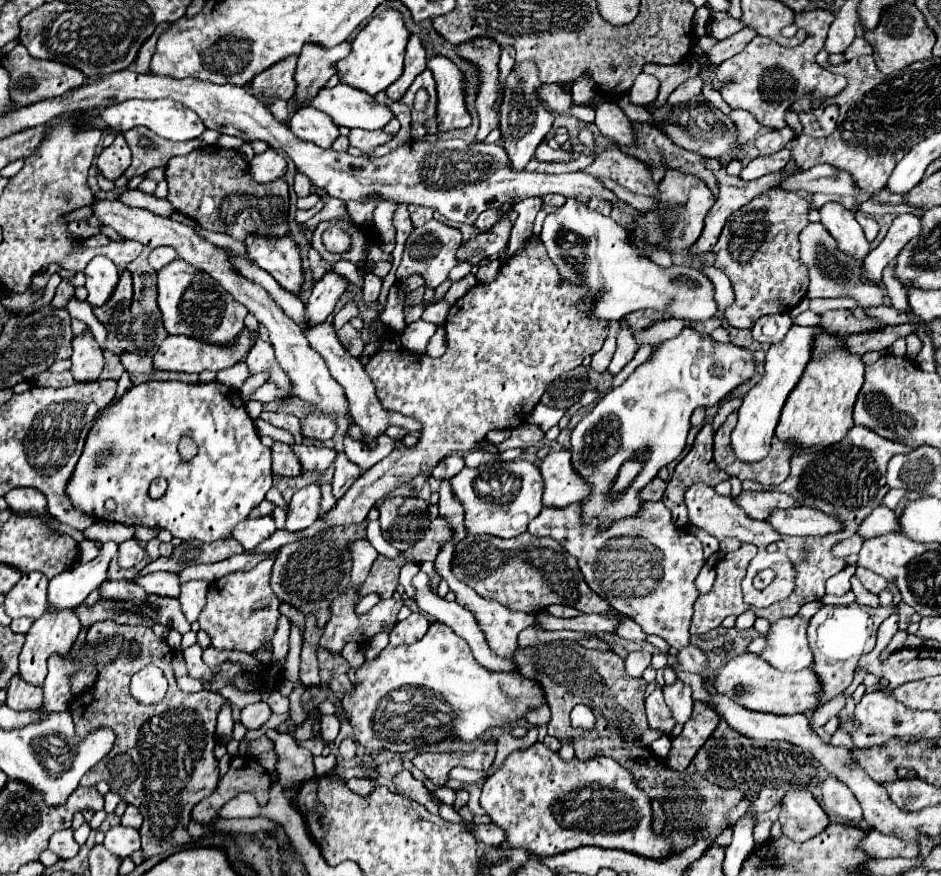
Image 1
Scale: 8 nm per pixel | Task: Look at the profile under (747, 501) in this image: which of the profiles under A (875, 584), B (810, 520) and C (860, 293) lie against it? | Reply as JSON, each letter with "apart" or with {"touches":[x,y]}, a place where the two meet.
{"A":"apart","B":{"touches":[780,508]},"C":"apart"}

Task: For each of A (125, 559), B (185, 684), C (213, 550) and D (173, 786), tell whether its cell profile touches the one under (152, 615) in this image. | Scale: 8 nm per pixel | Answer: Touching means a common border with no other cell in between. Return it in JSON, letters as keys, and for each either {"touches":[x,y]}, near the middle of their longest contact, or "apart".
{"A":"apart","B":"apart","C":"apart","D":{"touches":[120,623]}}

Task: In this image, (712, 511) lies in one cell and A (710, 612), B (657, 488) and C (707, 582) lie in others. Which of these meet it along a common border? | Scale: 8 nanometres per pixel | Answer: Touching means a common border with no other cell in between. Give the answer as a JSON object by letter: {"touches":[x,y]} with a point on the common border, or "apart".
{"A":{"touches":[751,543]},"B":"apart","C":"apart"}

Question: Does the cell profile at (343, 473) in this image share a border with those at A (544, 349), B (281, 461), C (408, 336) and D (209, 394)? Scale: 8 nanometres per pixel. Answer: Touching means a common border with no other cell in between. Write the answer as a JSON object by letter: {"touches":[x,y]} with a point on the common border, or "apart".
{"A":{"touches":[352,485]},"B":"apart","C":"apart","D":"apart"}

